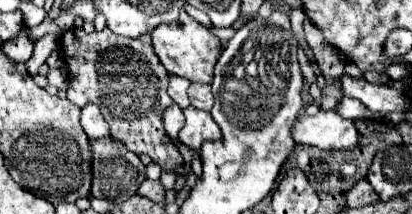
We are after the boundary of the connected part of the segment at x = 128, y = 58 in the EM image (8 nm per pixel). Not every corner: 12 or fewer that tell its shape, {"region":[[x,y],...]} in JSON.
{"region":[[148,34],[62,36],[72,104],[164,172],[182,166],[162,110],[168,70]]}

